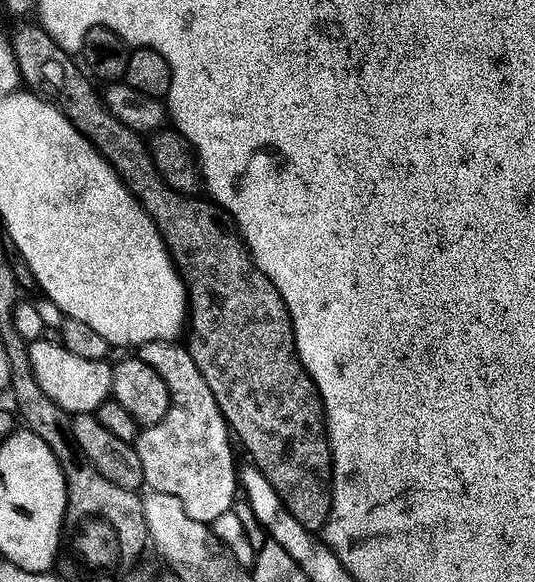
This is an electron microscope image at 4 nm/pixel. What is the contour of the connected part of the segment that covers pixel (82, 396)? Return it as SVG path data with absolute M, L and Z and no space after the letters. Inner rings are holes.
M44 337L28 346L27 352L31 358L33 377L37 377L37 385L52 399L59 408L71 415L86 415L111 398L111 369L107 361L89 361L85 357L77 357L69 353L63 344L54 338Z

